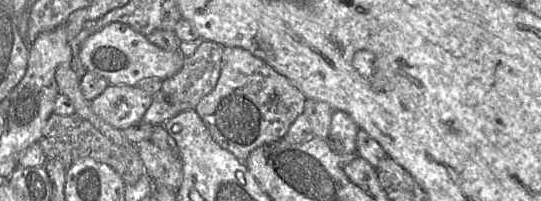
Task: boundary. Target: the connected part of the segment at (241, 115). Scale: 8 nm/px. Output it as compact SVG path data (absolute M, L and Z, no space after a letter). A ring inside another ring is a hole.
M224 47L215 88L194 111L213 140L245 162L256 148L285 138L296 118L305 111L306 97L285 76L240 47Z

